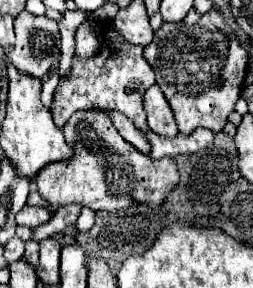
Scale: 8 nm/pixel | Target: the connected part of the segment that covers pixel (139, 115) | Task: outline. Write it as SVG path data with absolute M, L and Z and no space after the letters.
M102 21L100 29L102 29L100 51L88 59L80 59L78 55L74 55L70 73L64 79L60 79L54 91L54 99L52 99L54 123L62 127L74 111L98 107L98 109L112 109L124 113L130 121L134 121L136 125L140 125L140 129L148 133L150 129L146 127L146 119L144 119L142 95L146 93L148 87L154 85L154 71L144 59L142 47L124 41L124 37L110 25L110 21Z

